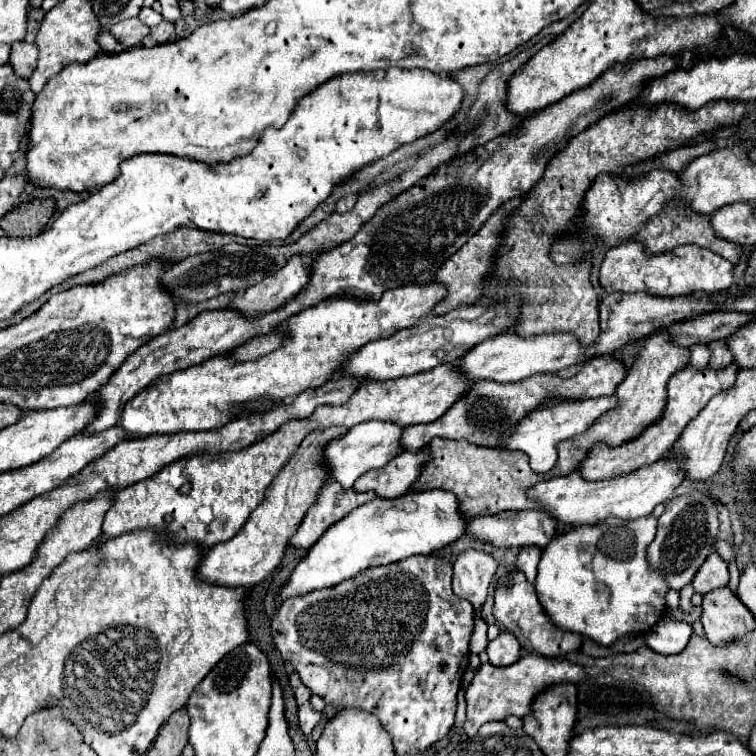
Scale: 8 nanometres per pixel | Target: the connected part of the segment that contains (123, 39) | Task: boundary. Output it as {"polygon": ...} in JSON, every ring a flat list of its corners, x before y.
{"polygon":[[135,17,135,19,123,19,123,21,119,21,117,25,113,25,109,31,111,31,111,35,113,35,119,43,123,43,127,49,141,45,143,37,149,35,149,27,143,25,137,17]]}

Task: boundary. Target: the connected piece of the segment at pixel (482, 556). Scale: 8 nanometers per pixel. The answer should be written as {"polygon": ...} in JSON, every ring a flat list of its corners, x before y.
{"polygon":[[467,549,457,557,453,569,453,591,473,603,475,609,481,609,489,583,497,571,497,561,485,551]]}

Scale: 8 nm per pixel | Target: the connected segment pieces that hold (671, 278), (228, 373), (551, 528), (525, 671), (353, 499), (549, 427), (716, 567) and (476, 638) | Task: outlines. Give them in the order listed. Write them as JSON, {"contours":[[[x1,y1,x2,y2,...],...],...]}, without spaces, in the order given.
{"contours":[[[627,241,607,251,599,269,599,283,605,293,645,291,657,297,673,297,693,291,705,291,705,293,725,291,735,283,735,279,733,279,733,265,727,259,713,253,711,249,699,245,679,245,667,253,647,255,641,243]],[[427,283,427,285,407,285,385,291,379,303,361,299,335,299,335,297,325,299,319,305,303,309,297,315,289,317,289,321,283,327,279,327,279,331,285,335,285,341,281,343,279,349,275,349,275,353,267,353,263,357,257,357,255,361,235,361,231,353,223,353,189,369,157,377,157,381,151,387,145,387,131,401,127,401,121,413,121,427,125,429,129,439,147,437,155,433,163,435,179,431,209,431,209,429,219,429,231,421,227,417,227,409,231,409,231,405,251,405,251,401,259,399,291,401,301,391,317,389,329,379,335,379,333,369,339,369,339,361,343,361,347,353,355,353,355,349,361,349,363,345,367,345,367,341,375,341,379,337,391,337,393,333,415,325,423,315,431,313,431,309,439,301,443,301,445,295,447,289,443,285]],[[543,509,535,511,503,511,499,515,485,515,479,519,469,521,467,537,477,537,481,541,489,541,495,547,525,547,535,545,543,549,557,533,557,521]],[[521,657,509,667,495,667,491,663,483,663,471,681,471,685,465,691,467,699,467,719,463,723,463,731,467,737,475,737,479,727,489,721,505,721,509,715,525,717,531,713,531,701,533,697,543,691,543,687,559,681,581,681,583,679,583,667,571,665,567,661,547,659,547,657]],[[329,481,319,491,319,497,315,505,307,511,303,523,299,525,299,531,291,537,289,545,299,549,311,549,315,541,339,519,343,519,347,513,351,513,355,507,375,499,375,493,357,493,355,489,343,489,341,485,335,485,335,481]],[[617,395,609,397,597,397,597,399,587,399,587,401,547,401,547,405,541,405,539,409,531,411,511,433,505,433,501,437,501,443,497,447,509,449,509,451,523,451,531,459,531,469,537,473,547,473,557,461,557,449,555,445,559,441,571,439,585,429,589,429,601,415,617,407]],[[709,553,707,561,699,567,699,573,693,577,691,585,695,587,697,593,709,593,713,589,721,589,727,587,729,583,729,571,727,571,727,563,723,561,723,557,719,553]],[[477,617,475,619,475,631,471,635,471,653,481,653,483,647,487,647,487,623]]]}

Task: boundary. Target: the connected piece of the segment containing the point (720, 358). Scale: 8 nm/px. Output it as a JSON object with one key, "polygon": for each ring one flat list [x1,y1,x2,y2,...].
{"polygon":[[711,341,711,361,709,365,713,369,721,369,727,367,731,363,731,353,727,353,727,349,723,349,723,345,719,345,719,341]]}

